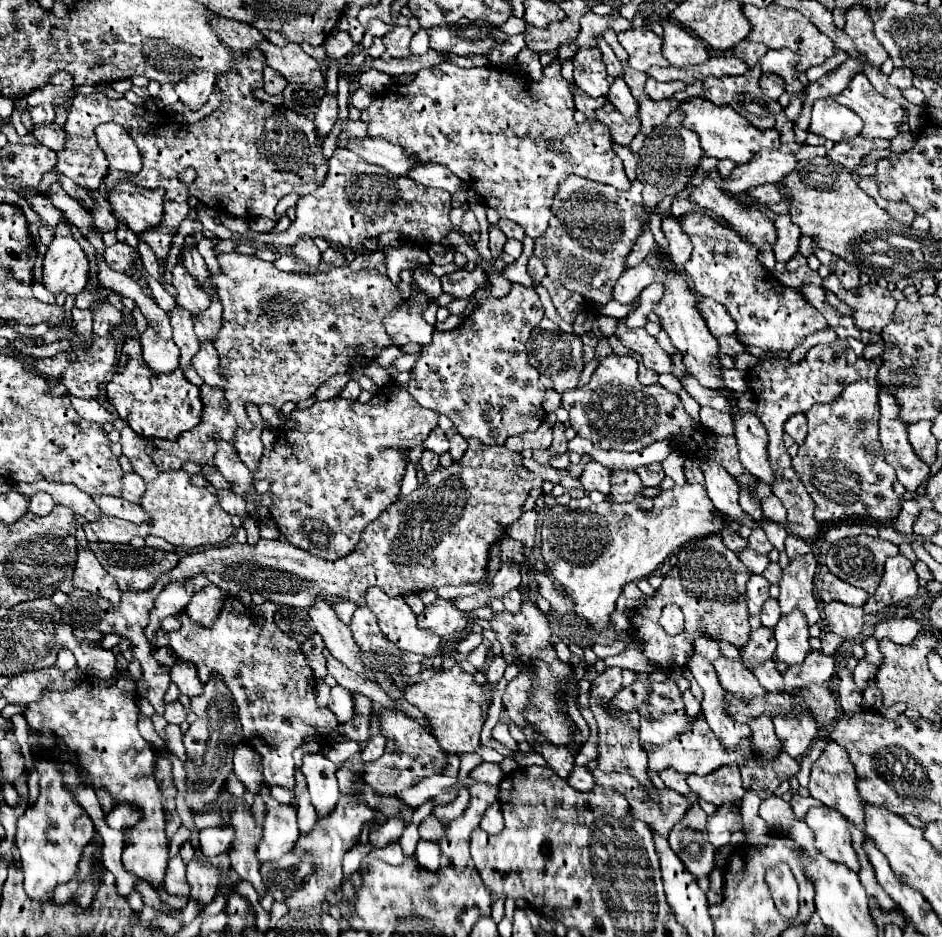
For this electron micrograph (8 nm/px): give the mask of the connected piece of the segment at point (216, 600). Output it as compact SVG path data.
M209 584L205 588L201 588L189 602L189 606L185 608L185 614L197 622L197 624L213 624L221 612L221 604L225 600L225 594Z

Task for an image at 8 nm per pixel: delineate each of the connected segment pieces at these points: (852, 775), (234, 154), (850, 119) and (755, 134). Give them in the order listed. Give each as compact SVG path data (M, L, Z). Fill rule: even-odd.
M827 742L825 750L821 752L821 756L817 758L817 762L811 768L811 780L809 780L809 792L813 798L817 798L819 802L823 802L829 808L839 810L843 816L847 816L847 820L851 824L855 824L857 830L865 830L865 800L861 798L859 790L857 790L857 772L853 768L853 764L849 762L849 756L845 752L845 748L841 748L835 742Z
M259 48L241 52L233 68L216 79L215 85L222 91L219 108L205 120L189 126L163 122L161 114L153 114L147 108L137 108L125 98L111 100L101 92L89 96L77 94L71 100L71 112L63 126L69 140L64 150L57 153L56 168L79 186L91 190L97 190L101 180L107 190L111 190L117 182L131 182L143 188L165 188L165 224L153 232L141 234L157 258L165 258L169 254L171 236L189 213L190 196L199 198L213 210L227 212L237 218L247 220L265 216L277 223L277 202L291 192L309 194L317 190L327 176L329 164L323 156L323 144L315 132L313 120L293 114L283 106L261 102L251 94L253 88L263 88L263 68L265 56ZM103 122L117 122L133 136L143 158L143 168L137 174L107 172L109 166L105 154L97 146L95 134L79 132L93 130ZM75 135L77 140L73 140ZM189 166L197 172L197 178L191 184L179 180L179 174Z
M817 100L813 104L813 116L809 124L811 132L825 136L827 140L841 142L859 136L861 128L863 120L849 108L837 104L835 100Z
M689 98L689 100L683 100L677 110L683 112L681 124L689 130L695 130L697 136L701 138L701 148L705 150L705 154L717 160L727 158L735 164L745 164L761 148L779 148L779 132L775 128L767 132L759 132L757 128L753 128L753 124L749 124L743 116L739 116L729 106L715 106L705 98Z

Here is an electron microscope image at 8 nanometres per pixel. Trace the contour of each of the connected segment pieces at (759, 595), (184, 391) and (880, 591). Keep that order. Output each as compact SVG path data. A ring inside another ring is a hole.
M751 574L747 582L747 606L751 616L759 616L763 604L769 600L769 582L761 574Z
M127 338L117 362L117 372L107 384L107 398L115 406L117 414L127 420L127 424L139 436L159 436L175 440L183 430L191 430L201 418L201 398L199 388L193 386L181 368L169 374L157 374L145 364L141 356L141 344L135 338Z
M893 556L885 562L885 574L881 578L881 584L877 586L875 594L865 602L863 612L873 614L883 610L889 604L903 604L917 596L917 584L919 576L913 570L913 562L905 556Z

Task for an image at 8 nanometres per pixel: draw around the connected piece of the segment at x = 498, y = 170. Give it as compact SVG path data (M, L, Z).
M441 62L439 66L433 66L433 68L425 68L425 70L419 70L415 80L409 82L409 84L397 84L389 94L385 96L377 96L371 106L367 106L365 110L361 110L361 118L363 122L367 124L367 134L369 138L381 138L381 140L387 140L391 144L399 144L403 146L407 152L413 152L413 156L421 156L421 162L423 164L441 164L445 168L449 168L455 176L459 176L473 192L477 192L481 198L485 198L485 206L491 206L499 212L501 218L507 218L507 220L513 220L515 224L519 224L527 236L531 238L539 238L545 228L547 228L547 222L549 222L549 216L551 216L551 204L553 204L553 196L557 194L561 182L571 176L571 174L577 174L577 176L583 176L583 178L589 178L593 182L601 182L601 184L611 184L619 190L629 190L631 182L629 178L625 176L625 170L623 170L623 164L619 160L619 156L615 156L613 148L611 148L611 134L609 134L609 128L605 128L601 122L583 122L583 124L577 124L573 120L573 112L575 112L575 104L573 104L573 92L571 92L571 82L565 82L563 76L561 76L561 66L559 62L551 64L545 68L543 72L543 80L541 82L533 82L525 76L519 76L519 74L513 74L509 70L503 70L503 68L495 68L495 66L483 66L483 68L459 68L457 64L453 62Z

